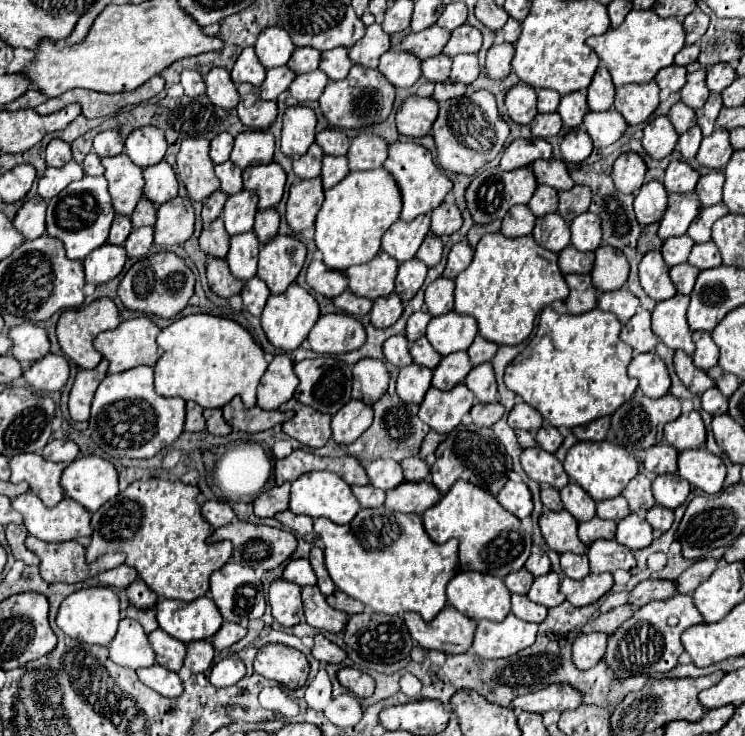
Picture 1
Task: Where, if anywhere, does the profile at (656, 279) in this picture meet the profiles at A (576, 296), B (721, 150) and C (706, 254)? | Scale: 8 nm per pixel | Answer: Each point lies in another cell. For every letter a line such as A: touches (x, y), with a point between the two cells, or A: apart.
A: apart
B: apart
C: apart

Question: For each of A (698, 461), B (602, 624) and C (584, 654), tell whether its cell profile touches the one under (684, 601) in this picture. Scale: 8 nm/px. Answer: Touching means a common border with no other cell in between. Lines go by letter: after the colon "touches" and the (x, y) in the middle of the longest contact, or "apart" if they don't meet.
A: apart
B: touches (622, 622)
C: touches (606, 645)

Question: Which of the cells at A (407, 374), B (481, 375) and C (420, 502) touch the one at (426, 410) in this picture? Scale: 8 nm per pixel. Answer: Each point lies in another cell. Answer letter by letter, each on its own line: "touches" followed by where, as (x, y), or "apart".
A: touches (425, 394)
B: touches (469, 390)
C: apart

